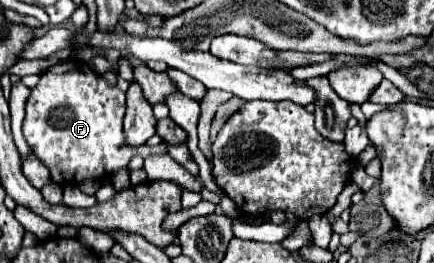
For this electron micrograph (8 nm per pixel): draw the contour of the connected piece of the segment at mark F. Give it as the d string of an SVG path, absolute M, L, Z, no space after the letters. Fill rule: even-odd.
M70 59L43 72L39 84L31 90L31 96L25 108L23 136L27 144L33 148L33 154L51 172L51 180L59 186L77 186L87 178L97 178L97 180L107 178L115 174L117 170L125 168L133 156L147 158L147 156L157 156L157 154L169 154L165 142L161 142L159 146L125 144L123 114L125 114L125 92L121 92L117 86L109 86L89 64Z

